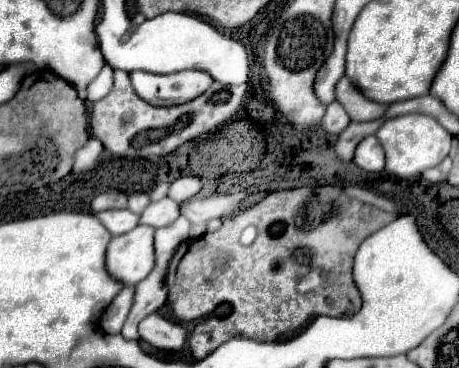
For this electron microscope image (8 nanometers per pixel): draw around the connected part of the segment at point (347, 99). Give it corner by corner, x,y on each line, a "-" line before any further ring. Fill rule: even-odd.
344,76
336,84
336,100
346,108
352,120
356,122
366,122
366,120
376,120
382,118
384,110
388,110
386,104
378,104
374,100
366,100
366,96
354,88
354,84

